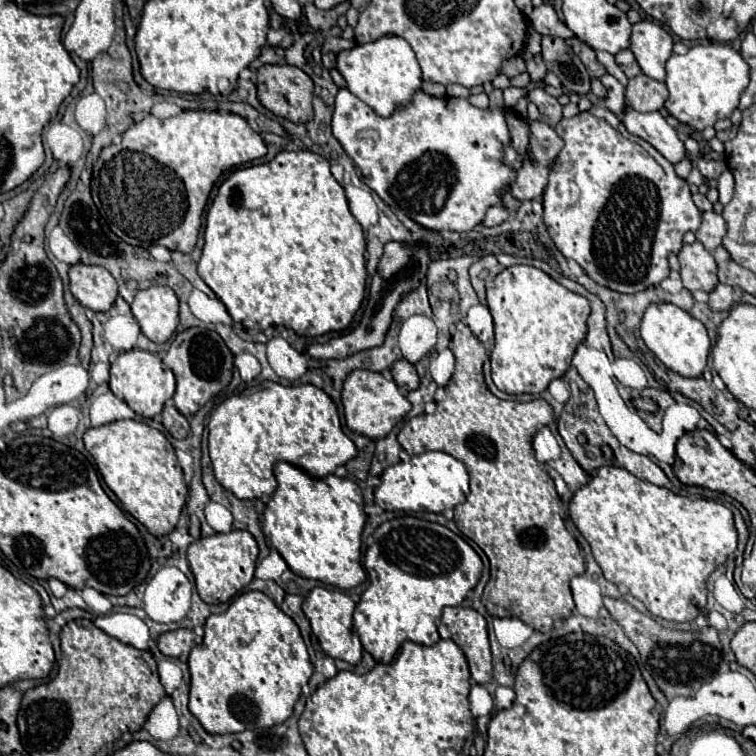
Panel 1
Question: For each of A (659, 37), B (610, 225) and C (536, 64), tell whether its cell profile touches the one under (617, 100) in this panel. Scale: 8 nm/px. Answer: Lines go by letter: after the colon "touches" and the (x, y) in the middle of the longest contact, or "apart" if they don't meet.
A: apart
B: touches (612, 111)
C: apart

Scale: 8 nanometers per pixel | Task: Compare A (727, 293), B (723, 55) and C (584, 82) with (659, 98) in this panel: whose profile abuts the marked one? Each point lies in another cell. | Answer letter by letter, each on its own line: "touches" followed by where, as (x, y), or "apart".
A: apart
B: touches (667, 93)
C: apart

